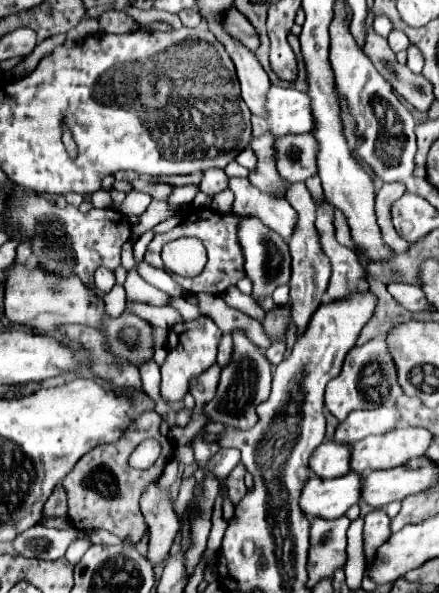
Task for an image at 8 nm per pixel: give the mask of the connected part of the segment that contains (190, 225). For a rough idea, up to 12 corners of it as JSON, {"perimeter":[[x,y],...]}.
{"perimeter":[[194,209],[162,243],[194,235],[208,263],[194,289],[218,295],[244,277],[236,215]]}

